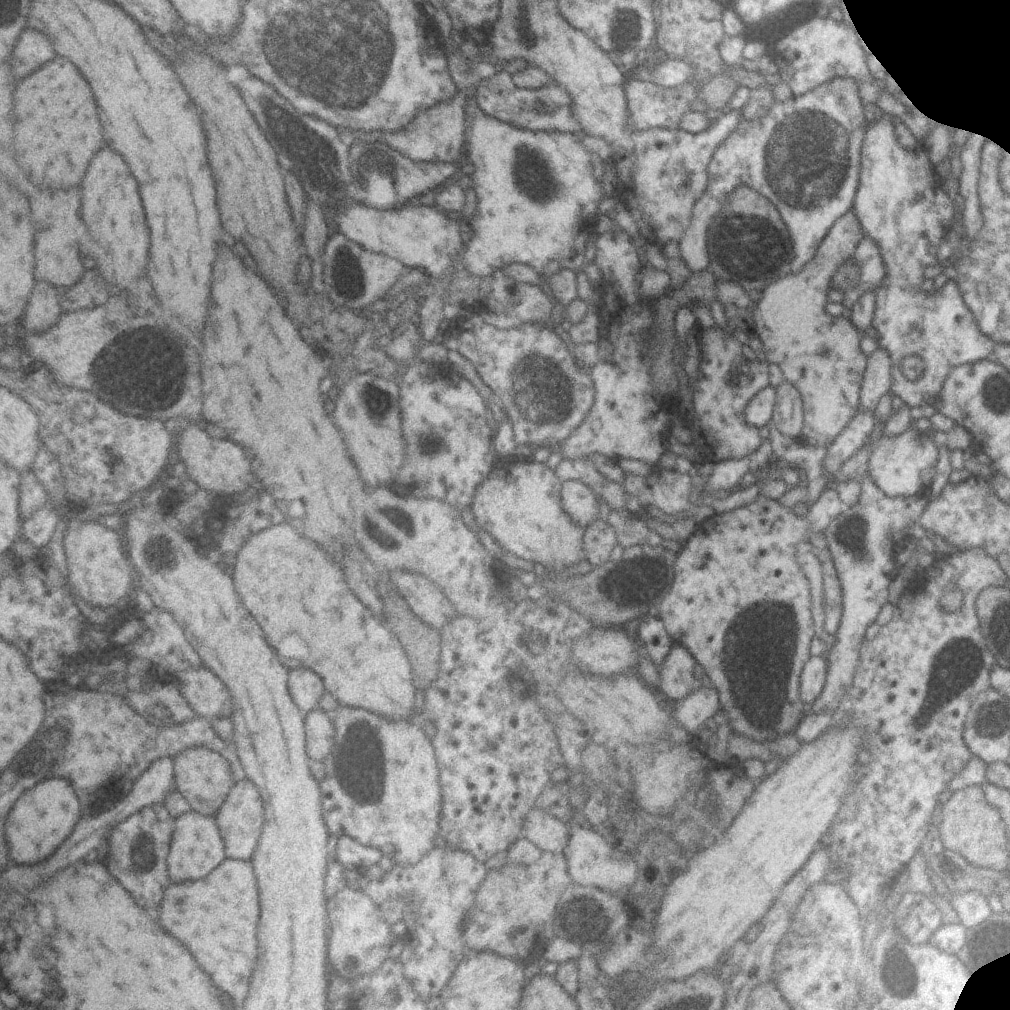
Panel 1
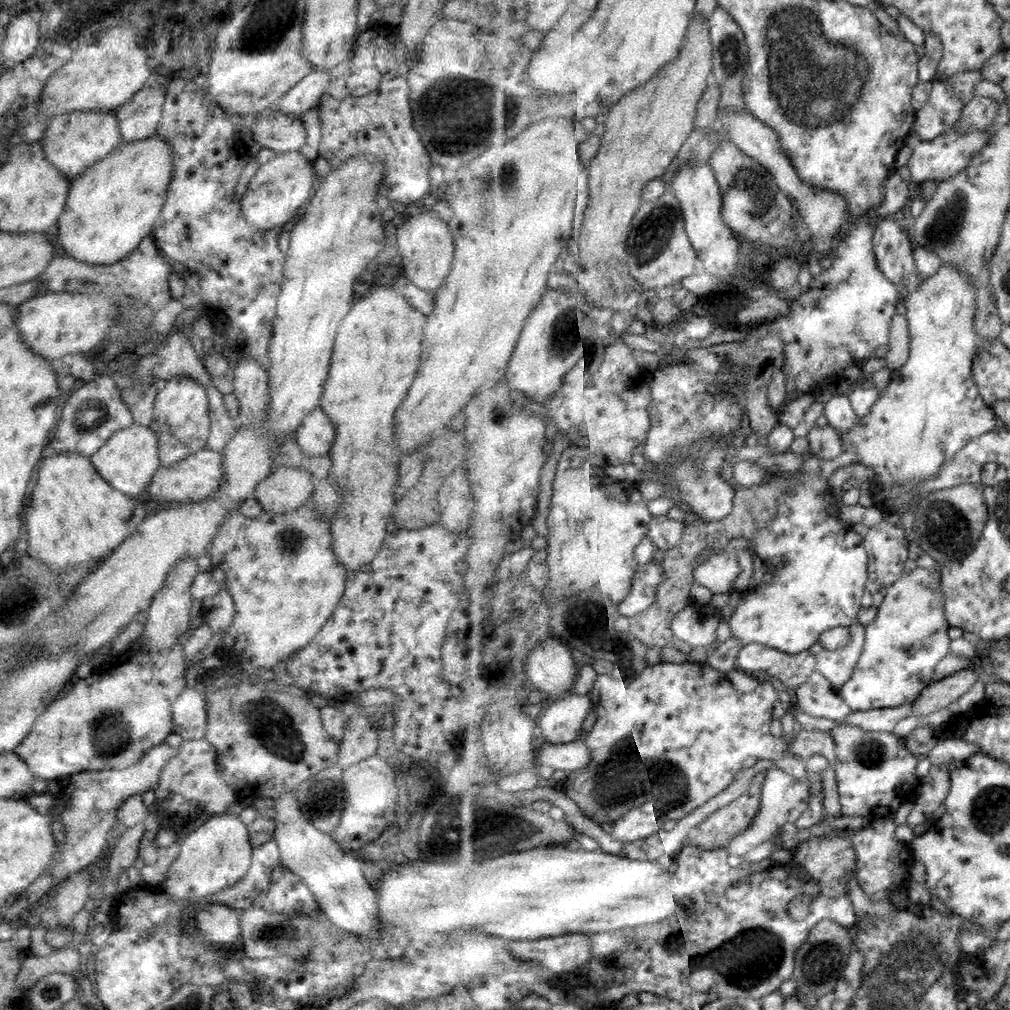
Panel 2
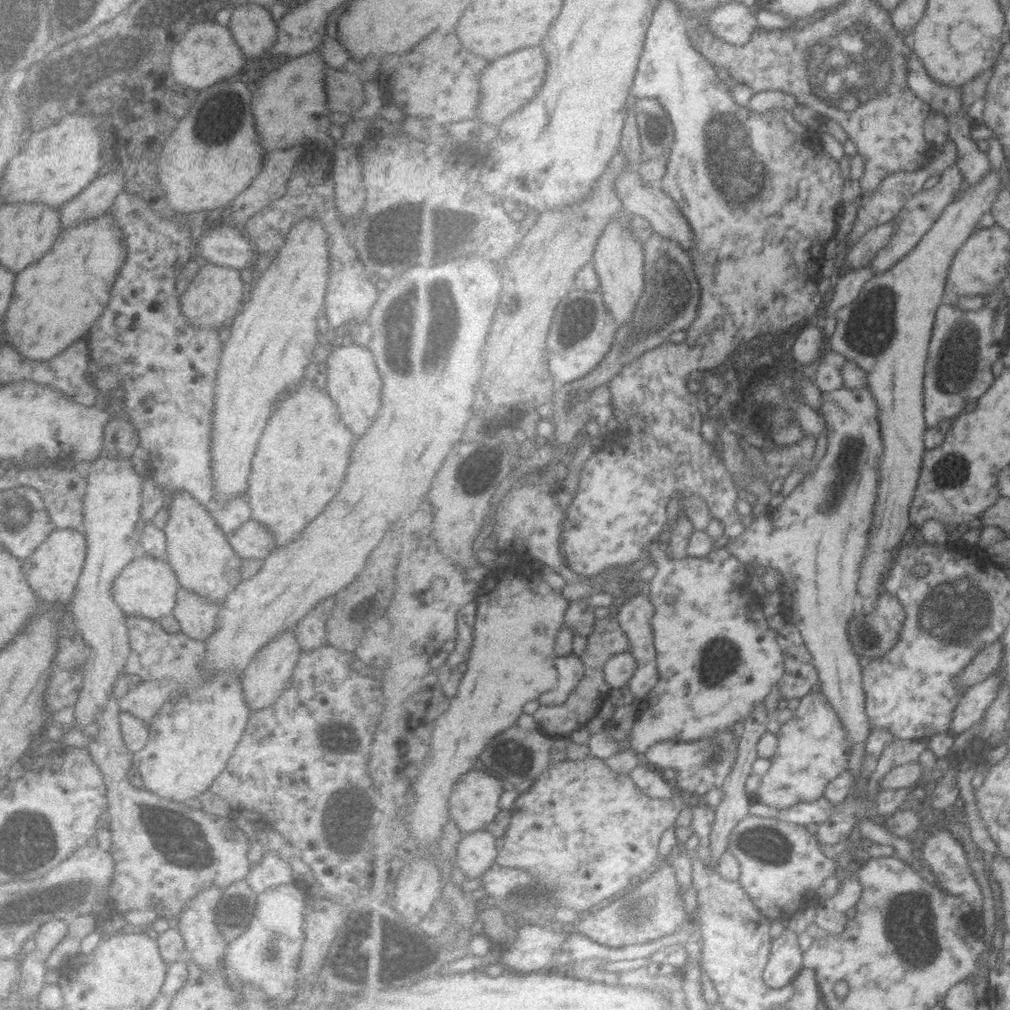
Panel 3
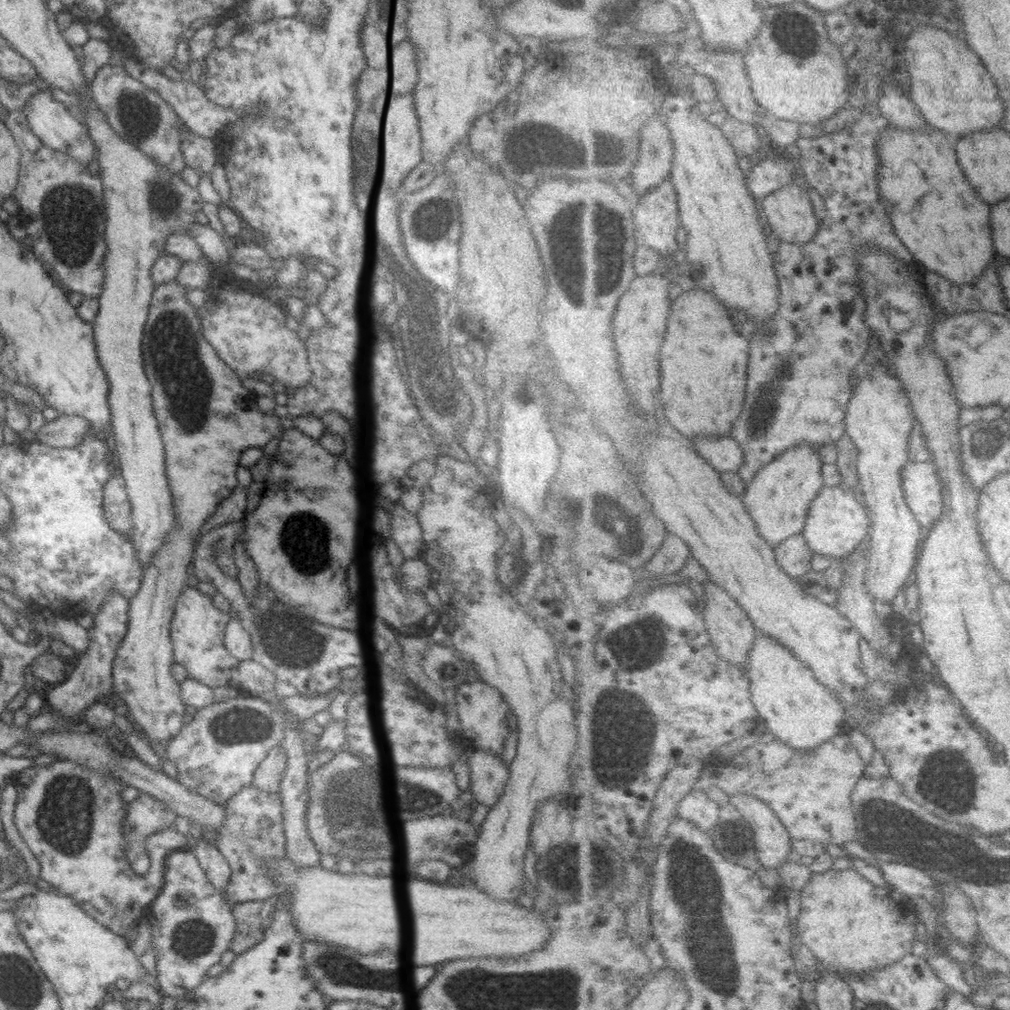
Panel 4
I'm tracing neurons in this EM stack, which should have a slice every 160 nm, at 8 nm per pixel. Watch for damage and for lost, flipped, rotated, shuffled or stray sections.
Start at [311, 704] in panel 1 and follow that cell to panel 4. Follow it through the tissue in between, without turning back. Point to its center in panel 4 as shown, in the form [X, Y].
[726, 453]

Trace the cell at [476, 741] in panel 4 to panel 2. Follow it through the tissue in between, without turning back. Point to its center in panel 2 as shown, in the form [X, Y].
[553, 671]

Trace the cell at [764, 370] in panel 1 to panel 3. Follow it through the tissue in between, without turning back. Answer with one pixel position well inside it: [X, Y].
[717, 656]

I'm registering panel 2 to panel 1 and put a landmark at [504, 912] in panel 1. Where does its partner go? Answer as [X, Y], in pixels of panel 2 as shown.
[268, 740]

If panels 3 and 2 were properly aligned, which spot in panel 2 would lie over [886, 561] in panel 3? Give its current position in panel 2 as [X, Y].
[971, 458]

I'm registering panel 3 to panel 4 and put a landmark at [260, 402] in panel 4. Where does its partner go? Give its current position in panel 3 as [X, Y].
[766, 513]

